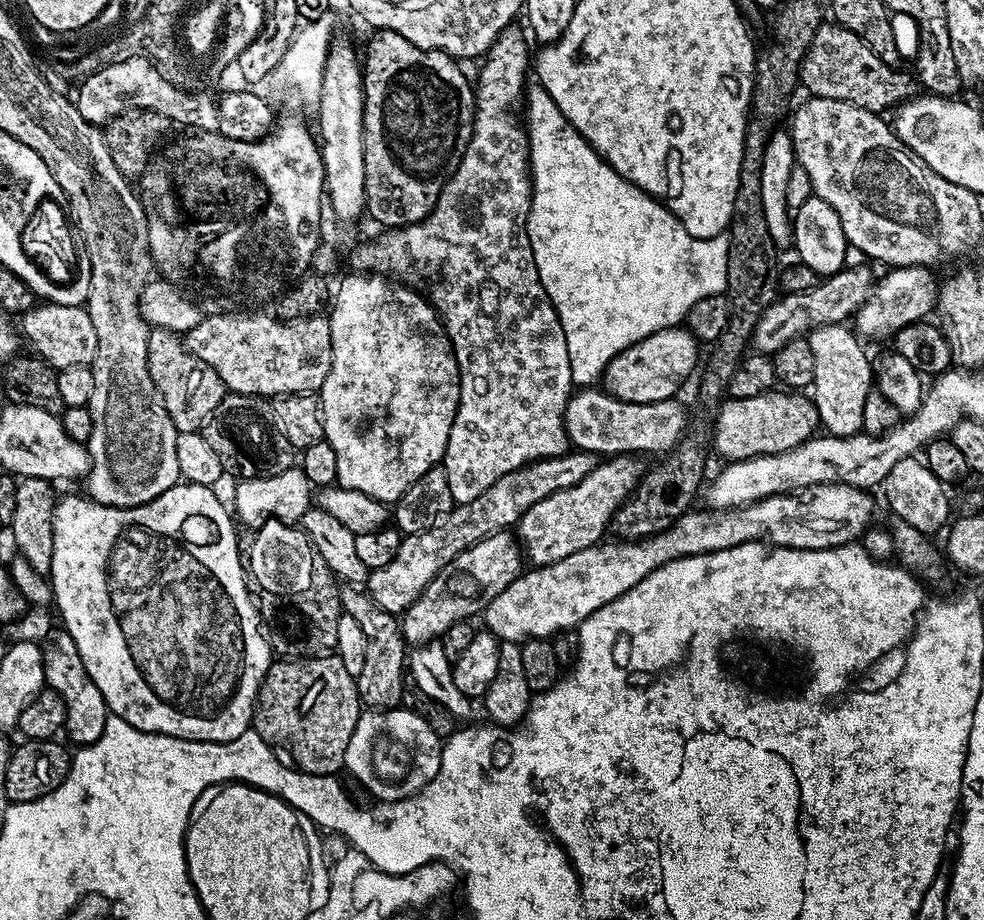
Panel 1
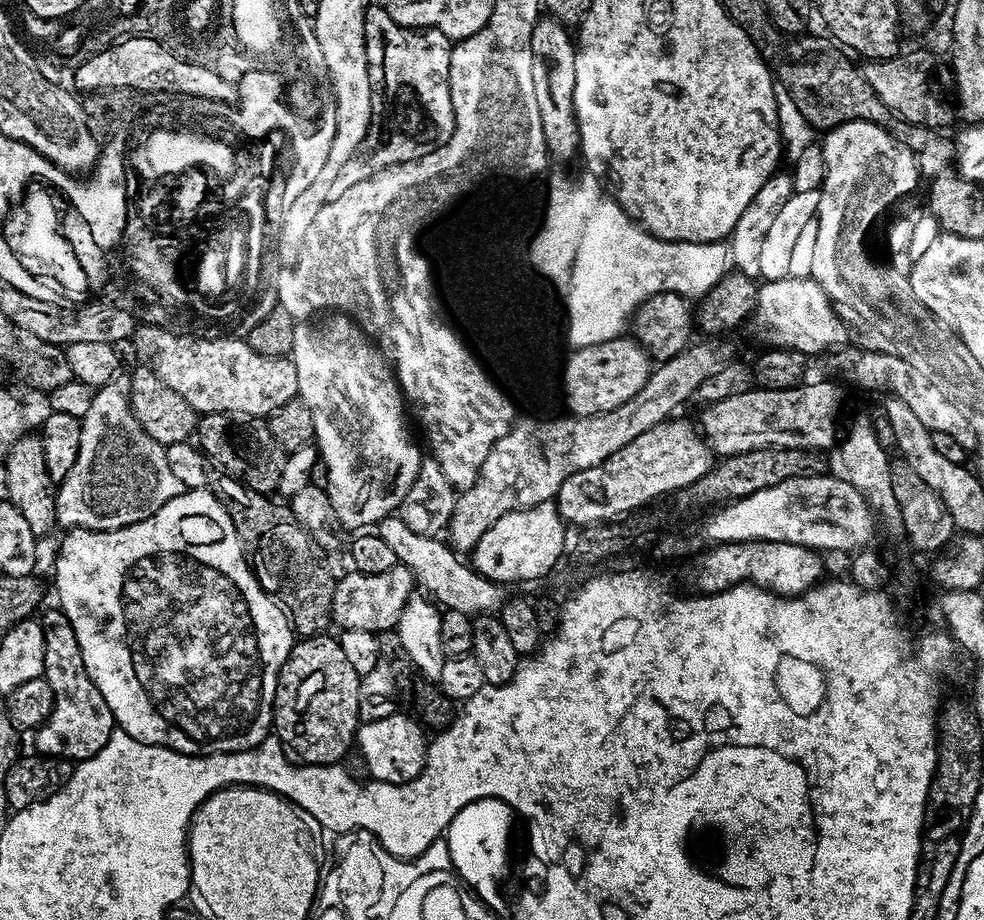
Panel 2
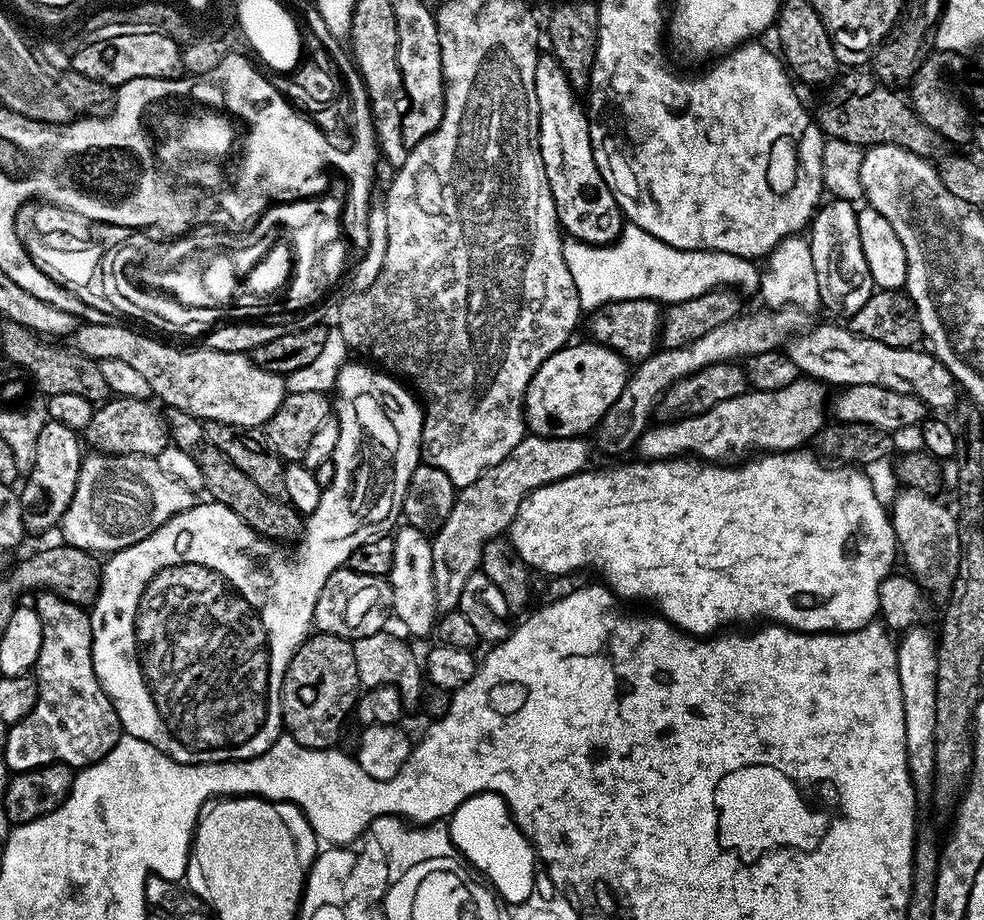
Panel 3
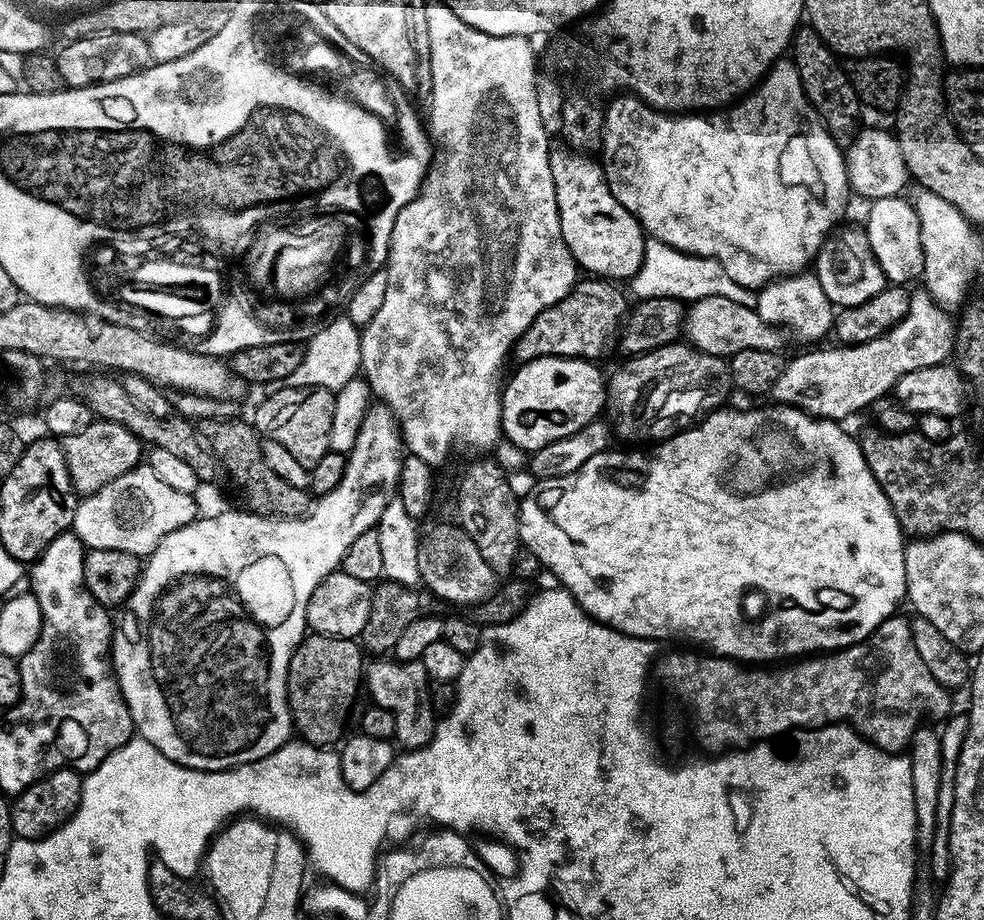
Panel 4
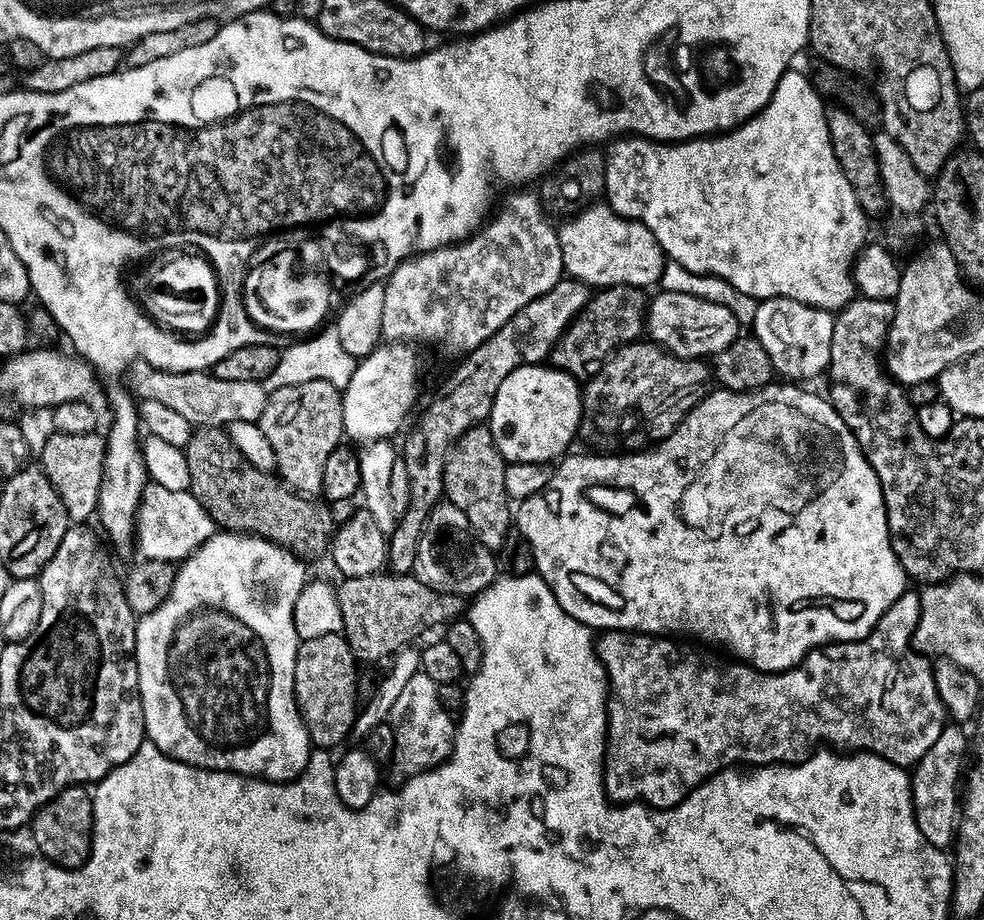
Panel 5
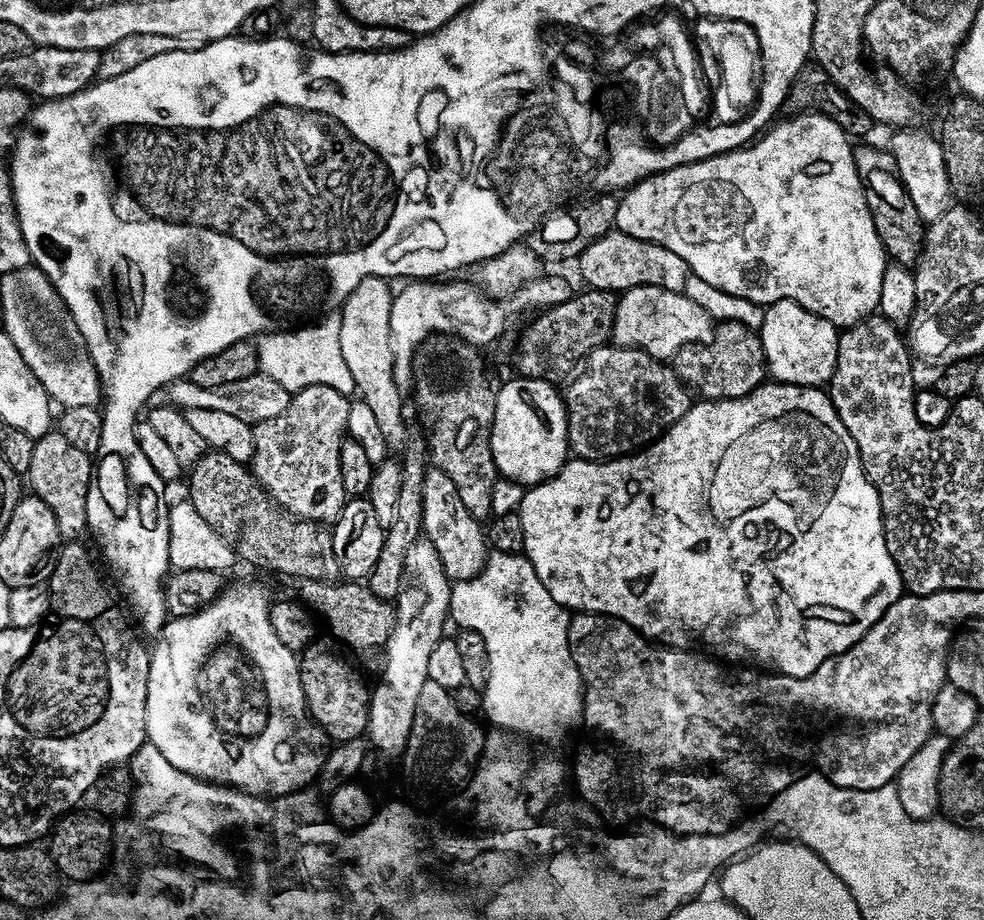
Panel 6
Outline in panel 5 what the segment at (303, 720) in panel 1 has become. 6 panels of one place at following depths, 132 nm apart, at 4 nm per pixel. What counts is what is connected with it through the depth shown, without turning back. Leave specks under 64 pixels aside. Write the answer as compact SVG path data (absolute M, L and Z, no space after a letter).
M339 632L299 641L294 666L296 709L304 719L309 741L317 749L332 750L335 744L349 739L358 711L356 667L357 658L351 652L347 638Z

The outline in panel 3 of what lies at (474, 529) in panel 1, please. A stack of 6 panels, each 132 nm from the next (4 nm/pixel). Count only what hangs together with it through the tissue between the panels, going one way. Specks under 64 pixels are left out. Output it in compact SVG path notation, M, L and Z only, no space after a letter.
M345 566L326 578L326 586L322 586L322 594L318 594L318 602L314 606L312 622L317 633L354 641L385 631L387 624L384 623L392 615L392 585L387 579L358 574Z

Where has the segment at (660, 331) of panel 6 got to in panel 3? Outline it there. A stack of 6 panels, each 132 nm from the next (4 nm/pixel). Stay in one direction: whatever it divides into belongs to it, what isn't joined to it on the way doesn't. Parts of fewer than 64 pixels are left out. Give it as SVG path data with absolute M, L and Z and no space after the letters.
M820 324L817 328L797 331L787 341L788 357L798 366L805 377L819 380L825 385L869 384L886 386L902 394L919 398L929 409L955 409L958 403L958 385L953 380L950 370L941 360L937 360L931 351L919 352L916 348L895 348L895 343L885 342L871 336L856 336L847 327L836 324Z

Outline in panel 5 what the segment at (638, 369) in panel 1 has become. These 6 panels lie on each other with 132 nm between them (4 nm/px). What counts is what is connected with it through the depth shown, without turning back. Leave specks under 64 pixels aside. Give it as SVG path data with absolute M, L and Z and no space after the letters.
M543 363L524 364L502 378L486 423L505 461L546 464L563 457L569 451L568 443L577 439L580 430L581 399L577 377Z

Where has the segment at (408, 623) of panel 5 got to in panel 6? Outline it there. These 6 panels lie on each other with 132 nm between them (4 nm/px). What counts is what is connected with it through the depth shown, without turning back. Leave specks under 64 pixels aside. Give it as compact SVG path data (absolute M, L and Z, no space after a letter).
M308 579L301 581L298 587L300 602L318 618L324 618L331 634L338 641L356 650L378 650L387 644L396 621L395 605L378 598L367 585L359 581L324 583L321 580Z

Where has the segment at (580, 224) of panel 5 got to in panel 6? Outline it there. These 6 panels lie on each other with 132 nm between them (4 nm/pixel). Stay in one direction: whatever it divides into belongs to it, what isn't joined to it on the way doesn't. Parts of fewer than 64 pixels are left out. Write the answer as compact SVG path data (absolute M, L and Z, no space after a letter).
M613 230L602 238L598 238L578 257L580 276L588 288L603 288L605 290L623 290L649 284L662 286L671 292L683 292L684 284L690 275L688 264L674 254L674 250L664 248L649 240L630 238L630 234Z

